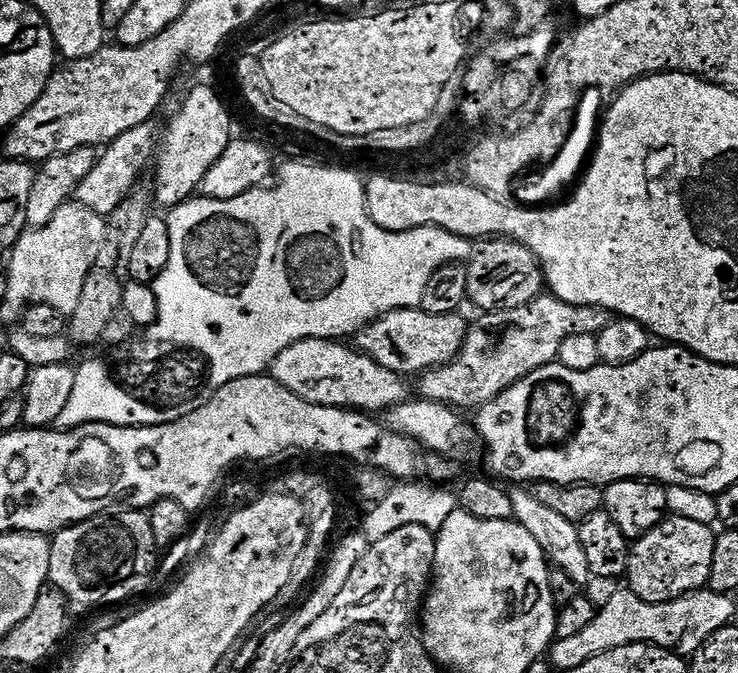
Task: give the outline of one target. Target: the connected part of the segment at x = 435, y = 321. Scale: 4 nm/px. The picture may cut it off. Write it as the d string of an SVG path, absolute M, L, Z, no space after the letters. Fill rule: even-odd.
M420 307L399 308L361 328L355 333L354 344L359 351L374 358L378 366L386 366L386 370L394 370L408 378L411 372L423 374L429 368L441 368L460 353L470 327L469 321L464 321L460 316L459 311L428 314Z

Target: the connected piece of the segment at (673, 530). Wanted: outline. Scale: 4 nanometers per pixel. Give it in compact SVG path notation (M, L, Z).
M669 515L661 520L660 525L654 530L650 530L631 545L626 573L627 587L634 594L638 594L638 598L651 604L677 600L679 596L685 596L687 592L701 591L707 585L710 578L710 566L714 562L714 542L717 533L712 531L713 529L709 525L702 522L690 522L690 518Z

